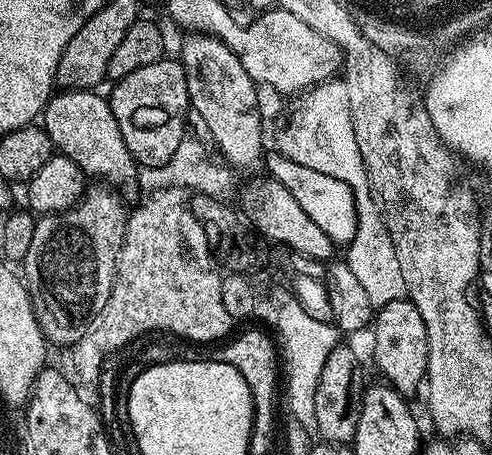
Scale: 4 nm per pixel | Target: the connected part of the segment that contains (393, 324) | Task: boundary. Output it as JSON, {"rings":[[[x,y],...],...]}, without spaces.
{"rings":[[[411,300],[387,303],[378,308],[375,320],[371,325],[373,333],[373,361],[382,373],[384,380],[392,385],[398,393],[410,395],[417,388],[422,388],[429,368],[427,367],[427,327],[423,323],[423,315],[419,315],[419,307]]]}

